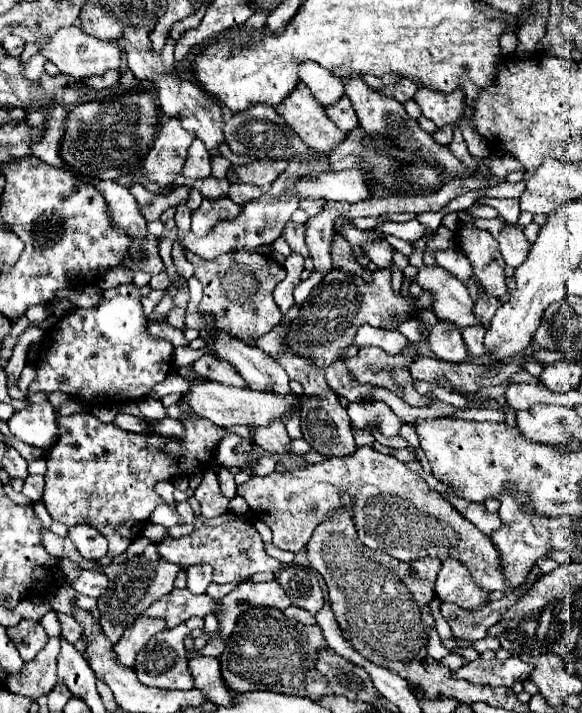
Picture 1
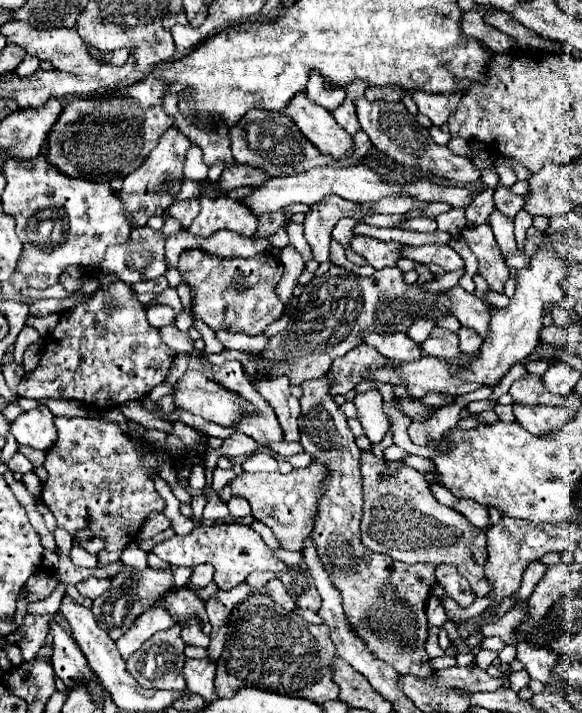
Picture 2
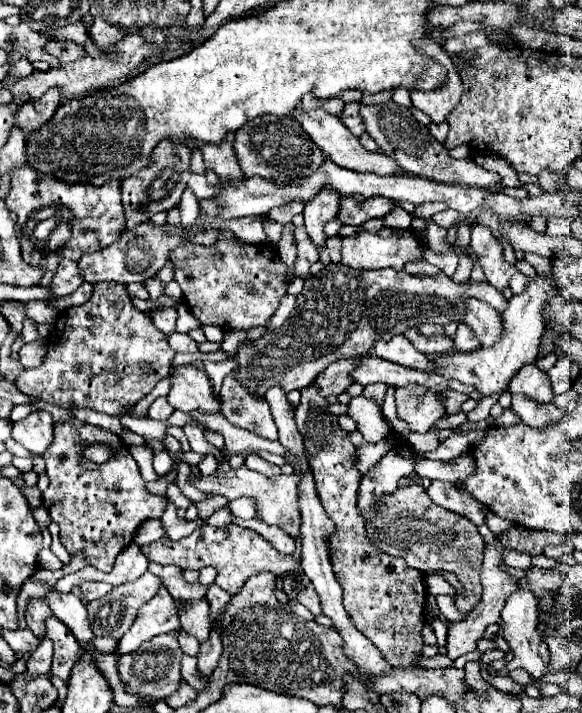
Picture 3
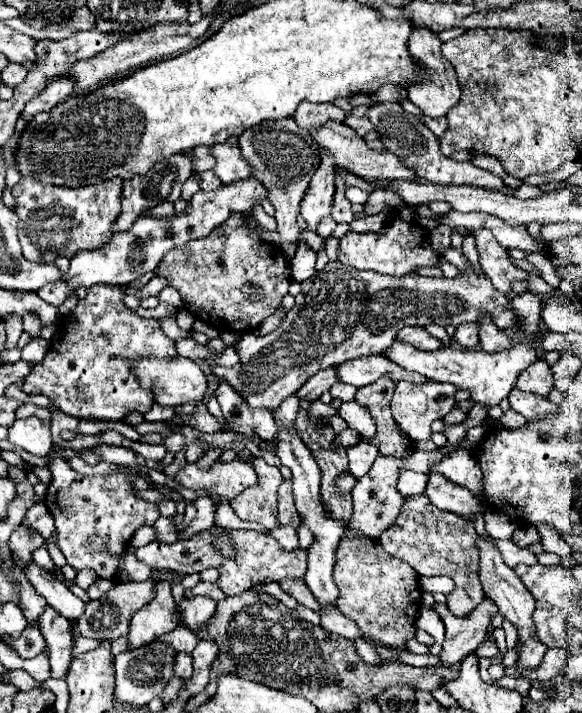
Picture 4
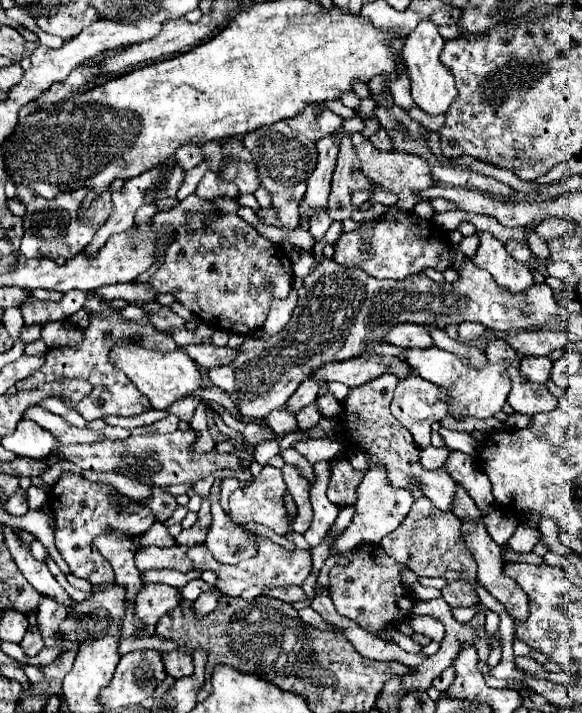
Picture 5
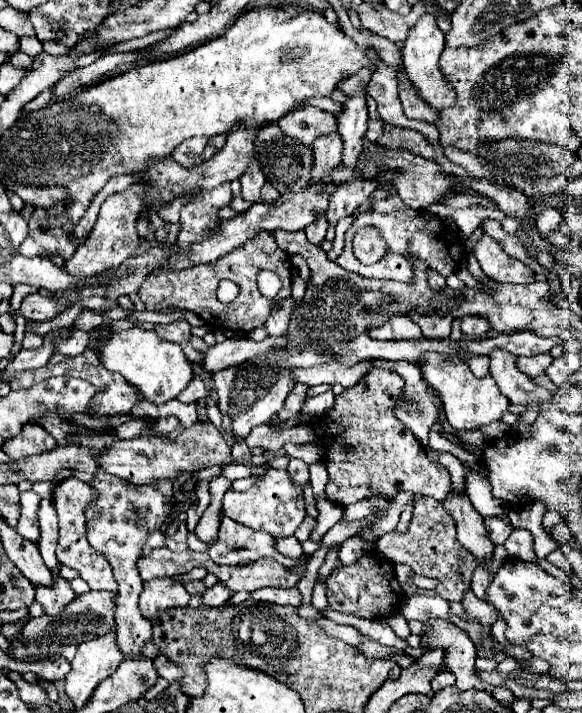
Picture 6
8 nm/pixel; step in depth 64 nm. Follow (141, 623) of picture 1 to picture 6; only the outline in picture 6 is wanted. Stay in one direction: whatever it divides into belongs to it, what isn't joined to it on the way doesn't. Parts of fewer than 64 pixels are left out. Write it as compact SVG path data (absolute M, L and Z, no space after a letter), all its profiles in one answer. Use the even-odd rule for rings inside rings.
M156 578L150 582L144 582L144 590L140 594L138 606L144 618L152 620L160 610L186 606L190 600L184 586L174 584L170 578Z

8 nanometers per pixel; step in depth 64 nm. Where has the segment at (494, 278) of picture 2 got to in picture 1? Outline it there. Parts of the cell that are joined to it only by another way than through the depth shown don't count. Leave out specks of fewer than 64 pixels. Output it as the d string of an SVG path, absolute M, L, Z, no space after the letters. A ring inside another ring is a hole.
M468 224L460 230L460 238L456 242L458 248L464 252L464 256L472 262L476 278L482 280L488 294L494 298L502 298L506 294L506 282L504 282L506 262L492 234Z

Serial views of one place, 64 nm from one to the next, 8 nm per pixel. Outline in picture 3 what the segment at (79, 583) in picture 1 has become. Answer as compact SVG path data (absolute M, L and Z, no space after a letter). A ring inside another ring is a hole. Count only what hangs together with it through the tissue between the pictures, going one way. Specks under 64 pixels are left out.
M84 582L80 586L80 590L88 600L96 600L96 598L102 598L104 594L108 594L112 590L112 586L106 582Z

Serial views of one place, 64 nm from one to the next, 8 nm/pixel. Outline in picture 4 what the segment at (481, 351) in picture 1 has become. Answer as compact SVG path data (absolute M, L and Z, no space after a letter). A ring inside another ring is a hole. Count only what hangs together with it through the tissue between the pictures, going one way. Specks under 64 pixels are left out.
M470 322L470 324L460 324L456 328L456 334L454 334L454 342L464 348L464 350L472 350L478 346L478 336L476 336L476 324Z

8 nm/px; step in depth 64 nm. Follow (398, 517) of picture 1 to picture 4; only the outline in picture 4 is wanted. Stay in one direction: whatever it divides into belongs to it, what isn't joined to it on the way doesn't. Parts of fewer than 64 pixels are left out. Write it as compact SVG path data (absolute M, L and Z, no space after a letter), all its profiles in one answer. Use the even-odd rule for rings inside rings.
M230 460L226 464L216 462L208 472L196 468L194 464L186 464L176 480L190 490L206 490L226 500L234 500L246 488L258 484L258 476L248 462ZM284 480L278 488L278 510L276 510L276 520L280 526L290 526L298 528L300 526L300 516L294 506L292 498L292 480ZM426 494L404 496L404 504L396 522L380 534L378 542L390 556L408 562L420 576L450 576L456 582L454 592L448 594L448 610L454 616L466 616L484 598L478 578L478 532L470 520L432 506Z

